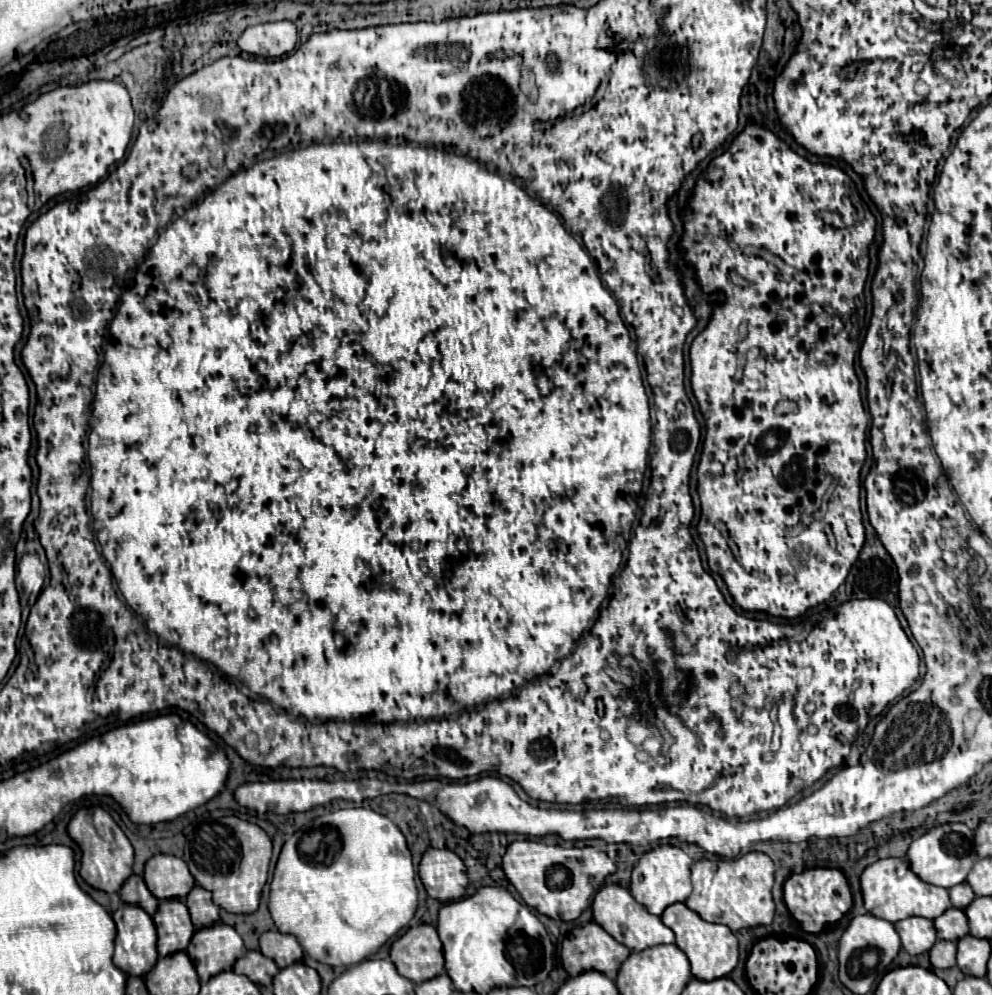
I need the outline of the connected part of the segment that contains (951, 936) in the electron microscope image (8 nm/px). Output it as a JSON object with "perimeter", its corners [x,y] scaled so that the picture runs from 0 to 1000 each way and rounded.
{"perimeter":[[[958,912],[948,922],[944,922],[942,930],[944,930],[944,936],[946,936],[946,944],[966,946],[966,944],[976,940],[974,918],[970,914],[964,914],[964,912]]]}

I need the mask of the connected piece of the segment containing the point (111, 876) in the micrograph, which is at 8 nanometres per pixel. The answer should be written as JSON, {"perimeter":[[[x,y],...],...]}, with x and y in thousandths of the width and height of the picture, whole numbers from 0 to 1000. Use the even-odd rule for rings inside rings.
{"perimeter":[[[93,811],[93,813],[81,813],[71,829],[69,829],[69,837],[71,841],[81,849],[83,853],[83,883],[93,889],[95,893],[107,895],[107,897],[115,897],[121,895],[123,887],[133,879],[133,867],[135,867],[135,853],[133,847],[129,845],[129,841],[125,839],[125,835],[117,829],[117,825],[111,821],[111,817],[107,817],[103,811]],[[99,879],[99,881],[107,881],[105,887],[91,887],[91,881]]]}

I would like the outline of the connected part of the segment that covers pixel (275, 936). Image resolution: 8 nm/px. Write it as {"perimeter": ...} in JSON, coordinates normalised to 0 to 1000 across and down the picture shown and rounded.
{"perimeter":[[[268,936],[262,942],[262,958],[276,964],[282,974],[304,966],[304,952],[296,940],[286,940],[280,936]]]}

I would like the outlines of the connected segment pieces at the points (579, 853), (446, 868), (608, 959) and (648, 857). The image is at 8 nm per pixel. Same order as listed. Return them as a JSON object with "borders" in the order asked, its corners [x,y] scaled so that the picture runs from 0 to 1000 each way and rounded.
{"borders":[[[[532,843],[512,849],[506,871],[512,885],[522,893],[530,910],[563,926],[583,924],[587,916],[595,912],[605,887],[609,887],[609,883],[621,875],[619,865],[599,851],[569,853],[565,849],[548,849]]],[[[431,853],[421,871],[423,883],[433,902],[442,906],[460,906],[472,891],[470,869],[454,853]]],[[[599,926],[575,936],[575,940],[567,946],[567,970],[575,980],[599,974],[621,984],[625,970],[633,964],[633,960],[635,954],[623,948]]],[[[677,849],[659,851],[653,857],[649,857],[645,861],[645,865],[639,869],[635,897],[657,920],[667,920],[667,916],[673,910],[688,908],[698,897],[698,887],[696,887],[696,871],[698,871],[698,867],[700,865],[685,851],[677,851]]]]}

